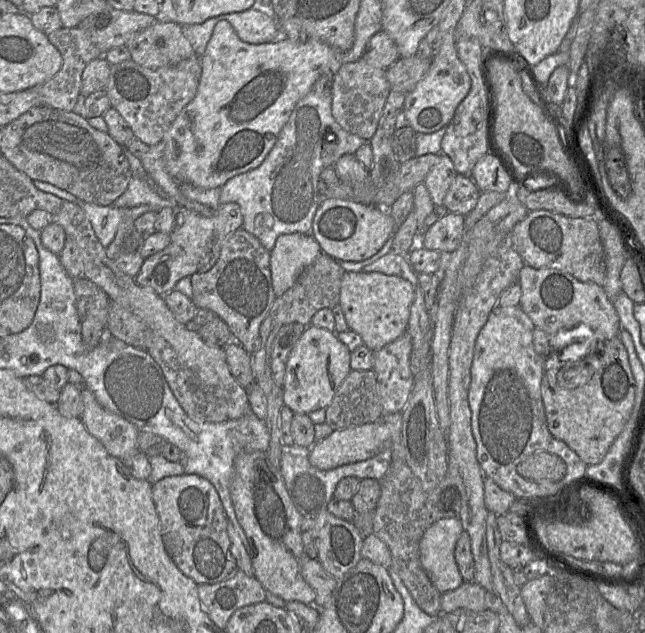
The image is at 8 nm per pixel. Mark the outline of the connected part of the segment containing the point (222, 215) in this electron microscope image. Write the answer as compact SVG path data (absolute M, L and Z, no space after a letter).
M234 202L220 204L212 217L204 217L192 210L176 207L170 243L161 251L144 259L134 278L136 283L151 288L160 296L166 295L174 289L180 279L209 271L219 258L225 239L242 228L242 224L243 215L240 206Z

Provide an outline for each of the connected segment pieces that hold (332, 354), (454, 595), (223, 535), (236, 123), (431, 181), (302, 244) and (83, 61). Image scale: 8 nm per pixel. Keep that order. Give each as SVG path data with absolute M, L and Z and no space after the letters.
M310 324L291 350L286 363L283 390L284 405L290 408L294 414L309 414L312 411L325 409L332 402L340 385L351 371L351 351L342 343L336 332L319 328Z
M474 581L463 582L457 589L443 593L441 596L442 613L457 609L494 610L499 605L501 605L501 600L496 592L488 591Z
M195 474L165 477L152 485L152 499L166 552L184 575L197 584L207 584L228 579L237 571L227 533L228 519L208 480Z
M227 21L218 22L212 32L211 38L206 46L205 52L200 57L201 77L194 98L180 111L171 126L165 133L162 141L164 143L164 162L165 167L171 178L179 186L180 184L190 184L201 188L222 187L230 178L257 168L268 155L279 133L297 102L312 90L314 83L325 73L335 70L340 60L340 53L319 40L309 38L306 42L292 42L287 38L262 43L251 44L242 41L236 34L233 27Z
M440 153L438 162L423 181L435 206L443 205L445 195L457 174L450 157Z
M282 234L270 251L272 287L276 297L284 294L300 273L322 252L311 234Z
M60 27L47 35L50 43L57 48L62 57L60 69L46 82L37 86L41 106L71 111L77 101L81 88L81 75L86 65L104 53L92 43L87 33L78 27Z

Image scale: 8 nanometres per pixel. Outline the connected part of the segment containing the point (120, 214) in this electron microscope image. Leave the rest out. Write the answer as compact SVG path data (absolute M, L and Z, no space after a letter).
M79 201L79 206L86 213L96 237L105 248L114 239L118 226L124 219L136 220L142 214L154 210L150 205L118 208L113 205L102 206L84 201Z

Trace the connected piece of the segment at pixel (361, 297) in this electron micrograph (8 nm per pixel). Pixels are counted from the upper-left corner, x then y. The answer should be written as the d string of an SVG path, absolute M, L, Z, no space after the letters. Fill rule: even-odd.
M346 272L342 278L339 306L350 330L359 334L372 352L378 351L407 331L415 287L406 279L380 272Z

